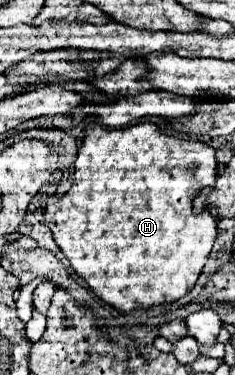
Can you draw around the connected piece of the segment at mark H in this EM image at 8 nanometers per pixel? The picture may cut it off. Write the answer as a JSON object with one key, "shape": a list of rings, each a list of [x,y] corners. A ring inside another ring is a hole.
{"shape":[[[148,122],[122,130],[106,130],[102,126],[88,128],[76,156],[72,188],[64,196],[48,198],[44,222],[76,274],[84,278],[106,304],[122,314],[138,308],[172,304],[194,288],[212,252],[216,220],[208,210],[194,216],[192,200],[204,188],[214,188],[216,166],[214,150],[208,144],[162,134],[158,126]]]}

